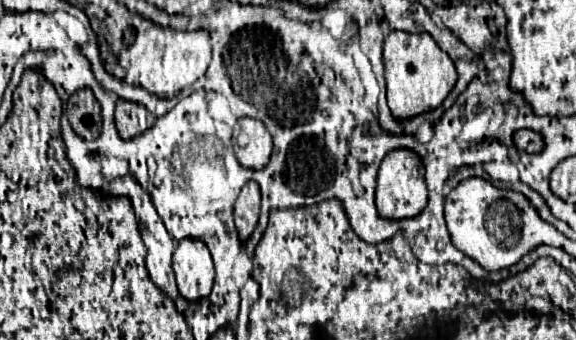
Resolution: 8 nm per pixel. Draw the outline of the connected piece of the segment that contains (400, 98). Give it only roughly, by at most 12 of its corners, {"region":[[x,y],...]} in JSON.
{"region":[[389,32],[387,104],[399,122],[439,108],[457,82],[429,34]]}

